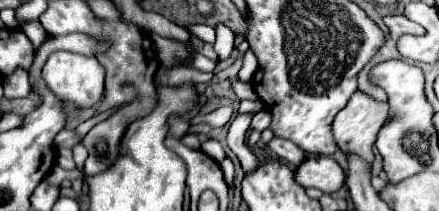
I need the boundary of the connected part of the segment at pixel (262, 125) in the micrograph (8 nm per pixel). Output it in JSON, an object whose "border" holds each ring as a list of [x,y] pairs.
{"border":[[[262,109],[254,115],[250,127],[262,132],[263,130],[269,128],[271,120],[272,114],[270,111],[267,109]]]}

